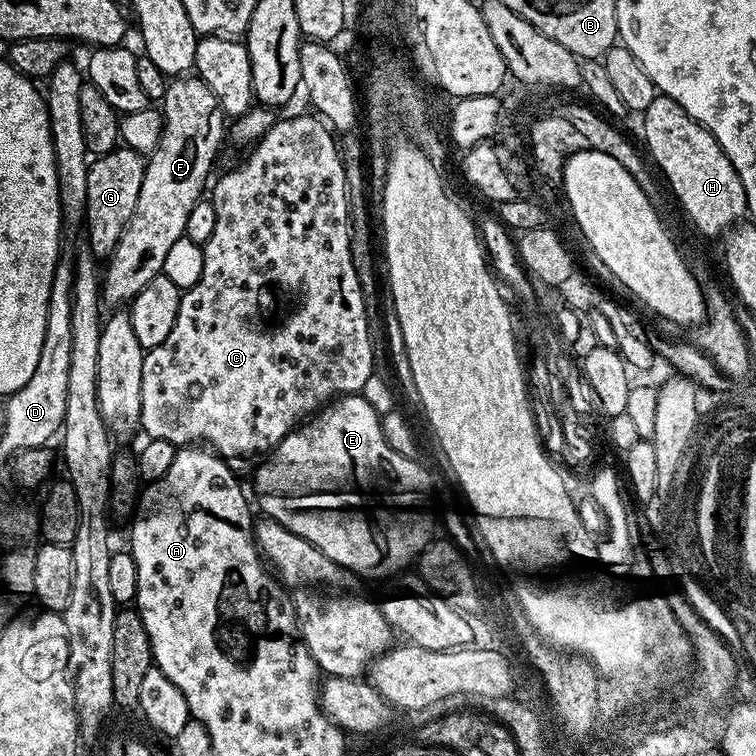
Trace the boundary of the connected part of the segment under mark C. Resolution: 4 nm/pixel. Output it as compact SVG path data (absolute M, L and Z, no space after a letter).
M312 116L277 119L276 124L255 143L256 149L249 154L244 165L226 173L216 185L211 185L210 199L216 211L216 221L214 234L210 234L210 238L202 245L204 265L200 277L181 295L178 318L174 322L174 330L170 330L170 338L147 349L142 362L139 427L142 432L144 428L143 435L177 446L203 442L237 474L243 474L247 468L255 469L261 457L271 452L278 442L282 442L282 438L286 438L286 434L297 427L298 422L315 413L319 404L327 405L337 394L363 393L366 380L374 373L374 349L372 334L368 331L368 315L364 309L364 291L360 289L358 274L350 258L350 217L342 152L329 125L323 119Z

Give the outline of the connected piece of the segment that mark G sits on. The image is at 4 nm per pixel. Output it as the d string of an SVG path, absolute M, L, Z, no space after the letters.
M118 146L110 154L95 157L89 163L86 178L86 228L88 224L87 251L96 258L107 258L118 246L134 206L138 206L138 193L142 191L145 157L132 148Z

